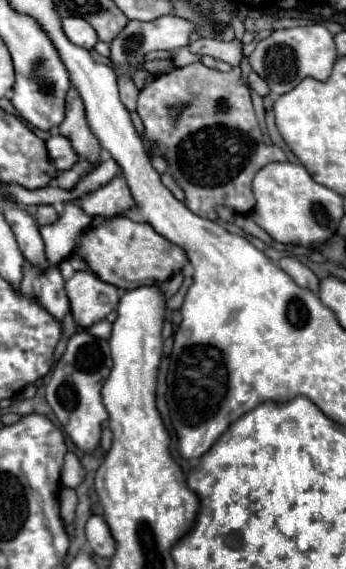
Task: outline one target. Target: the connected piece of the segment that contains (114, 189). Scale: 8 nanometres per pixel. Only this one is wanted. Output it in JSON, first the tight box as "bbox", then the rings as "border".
{"bbox":[79,175,133,217],"border":[[[121,175],[113,177],[107,185],[79,199],[81,209],[91,217],[115,217],[133,207],[131,193]]]}

